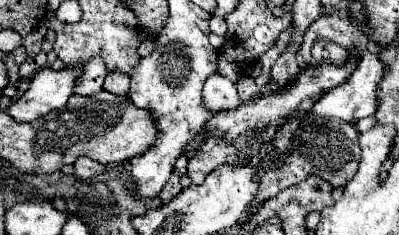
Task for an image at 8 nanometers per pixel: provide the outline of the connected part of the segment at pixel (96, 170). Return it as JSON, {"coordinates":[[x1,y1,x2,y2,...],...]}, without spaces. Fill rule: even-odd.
{"coordinates":[[79,157,73,163,73,167,75,167,75,177,79,177,79,179,91,179,91,177,105,171,105,167,101,163,97,163,97,161,89,159,89,157]]}

